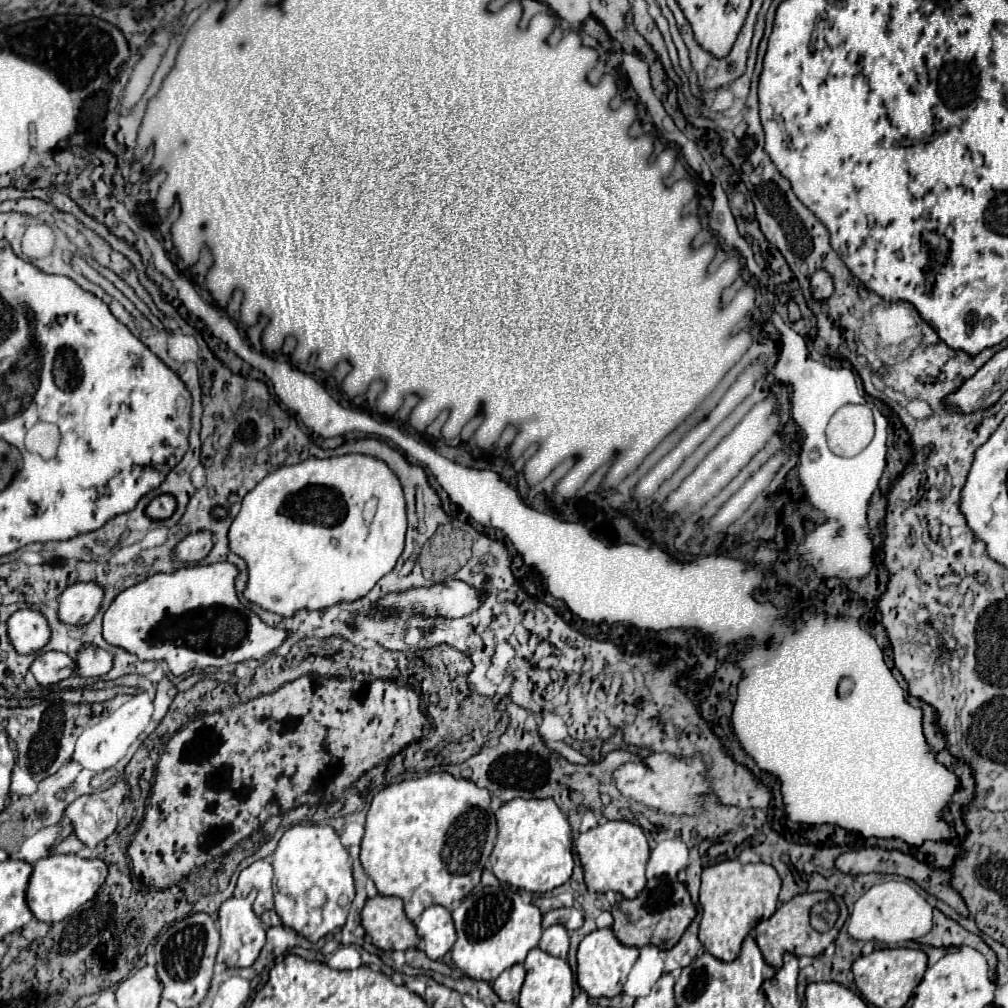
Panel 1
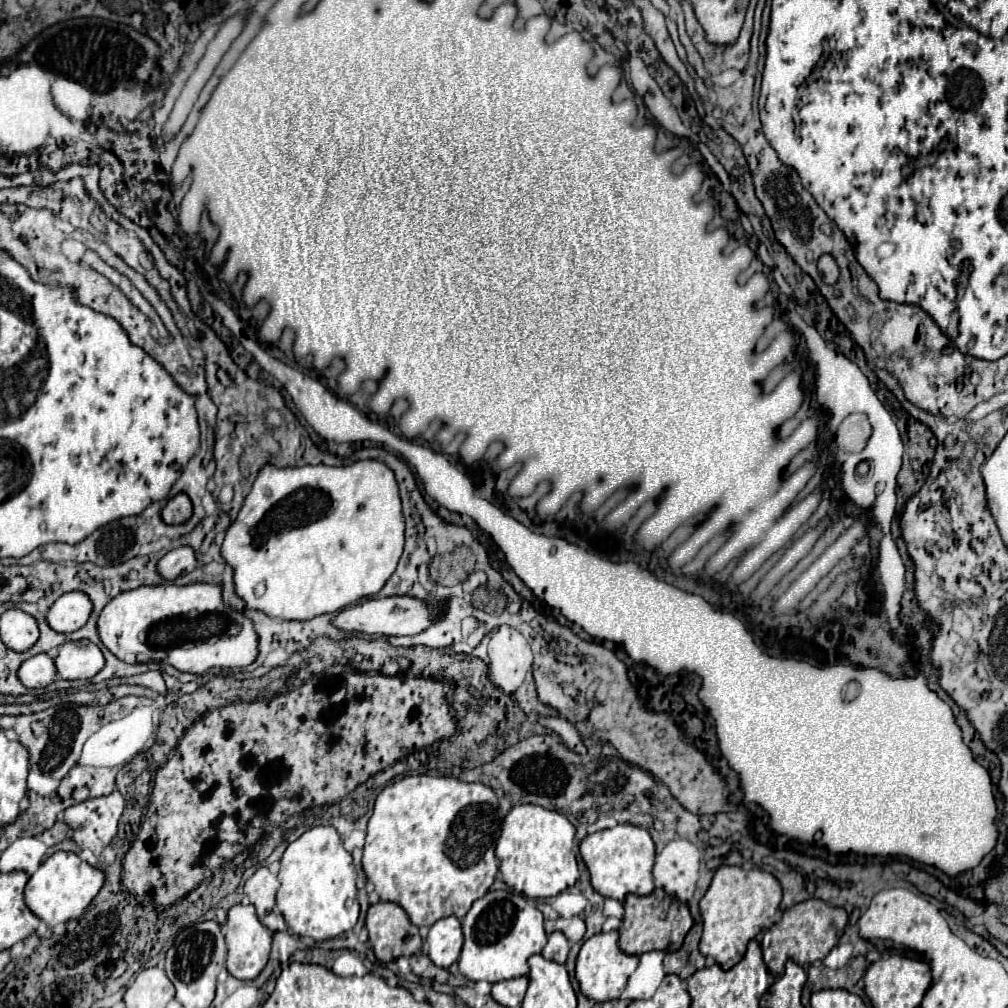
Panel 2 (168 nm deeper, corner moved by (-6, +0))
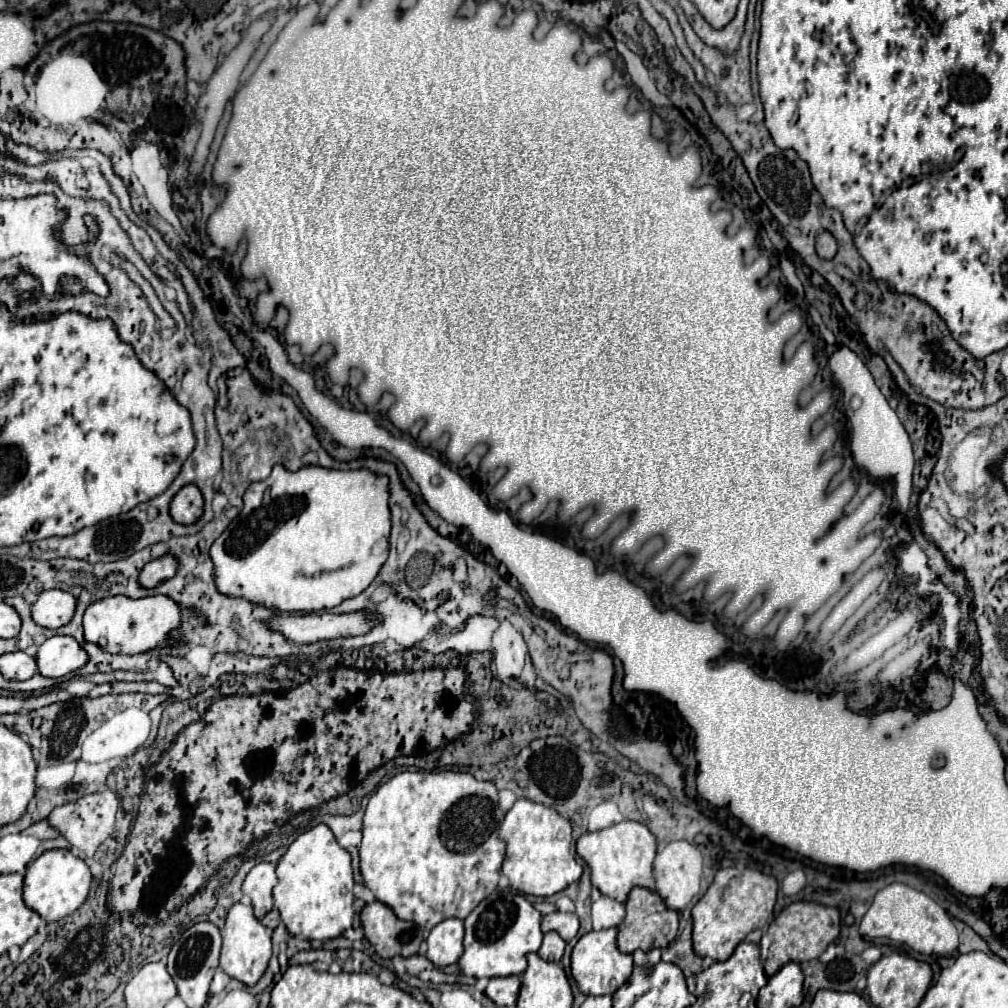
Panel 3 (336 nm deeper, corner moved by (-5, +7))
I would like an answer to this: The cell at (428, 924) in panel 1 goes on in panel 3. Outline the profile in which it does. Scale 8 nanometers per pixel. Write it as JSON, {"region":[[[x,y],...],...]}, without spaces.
{"region":[[[444,919],[440,921],[428,935],[428,953],[426,957],[436,965],[436,967],[446,967],[452,965],[460,959],[464,947],[464,921],[462,919]]]}

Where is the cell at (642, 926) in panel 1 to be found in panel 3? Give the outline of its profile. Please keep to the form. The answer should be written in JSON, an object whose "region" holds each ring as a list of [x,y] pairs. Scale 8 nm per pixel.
{"region":[[[634,887],[626,901],[626,917],[618,925],[618,949],[622,953],[634,953],[636,949],[652,949],[652,947],[666,947],[674,941],[678,933],[678,911],[668,909],[664,899],[644,887]]]}

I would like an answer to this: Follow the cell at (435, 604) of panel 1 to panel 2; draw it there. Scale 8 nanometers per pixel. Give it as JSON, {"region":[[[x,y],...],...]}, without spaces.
{"region":[[[391,596],[391,598],[377,598],[377,600],[365,600],[357,606],[341,610],[331,624],[343,632],[361,632],[369,636],[411,636],[425,630],[431,622],[435,622],[437,616],[433,614],[433,606],[425,600],[409,598],[409,596]]]}

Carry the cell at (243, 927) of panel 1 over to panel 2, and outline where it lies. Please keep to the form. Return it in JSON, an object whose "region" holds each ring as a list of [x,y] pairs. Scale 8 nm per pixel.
{"region":[[[237,904],[229,910],[225,922],[225,942],[227,942],[227,970],[237,980],[255,980],[269,960],[272,946],[272,932],[263,926],[251,904]]]}

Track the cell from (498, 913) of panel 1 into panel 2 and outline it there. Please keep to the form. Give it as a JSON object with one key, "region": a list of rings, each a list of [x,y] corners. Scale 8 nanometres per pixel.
{"region":[[[511,890],[487,892],[471,906],[461,924],[465,944],[459,958],[459,972],[471,982],[487,980],[493,984],[509,978],[527,976],[527,958],[533,954],[541,954],[543,946],[547,944],[543,914],[525,896]]]}

